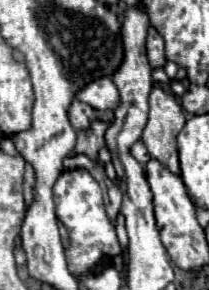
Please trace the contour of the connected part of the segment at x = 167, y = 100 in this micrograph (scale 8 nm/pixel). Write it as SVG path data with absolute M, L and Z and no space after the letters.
M153 88L149 96L149 120L143 130L143 142L151 158L159 160L169 172L177 174L179 156L177 156L177 134L185 126L185 114L173 94Z

